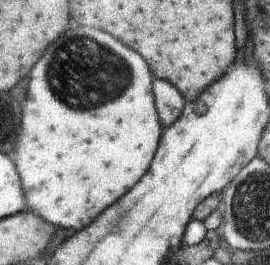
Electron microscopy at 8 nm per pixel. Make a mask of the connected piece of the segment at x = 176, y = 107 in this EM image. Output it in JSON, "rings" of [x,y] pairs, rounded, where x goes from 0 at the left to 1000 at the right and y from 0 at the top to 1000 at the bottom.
{"rings":[[[578,298],[574,370],[596,464],[607,464],[611,479],[637,475],[681,426],[681,404],[693,396],[678,351],[637,313]]]}

